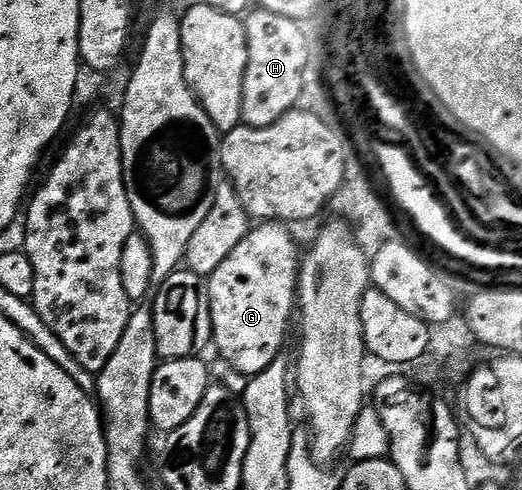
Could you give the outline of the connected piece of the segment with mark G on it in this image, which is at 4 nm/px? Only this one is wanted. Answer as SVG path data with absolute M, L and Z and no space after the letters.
M259 222L247 233L247 237L237 242L237 250L213 270L207 280L207 293L211 307L211 334L213 348L216 348L233 367L244 372L244 377L255 376L267 366L279 353L284 351L283 339L287 336L287 323L297 304L297 281L301 263L300 249L283 222Z

